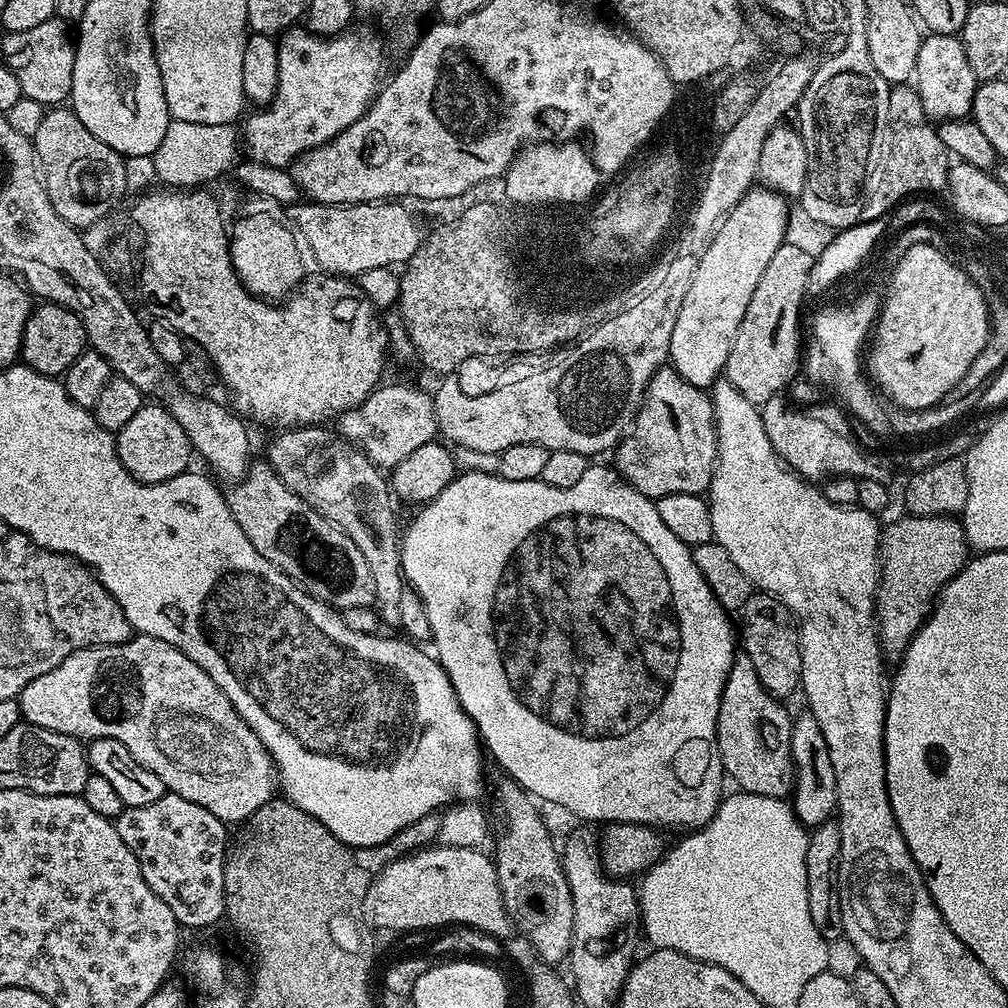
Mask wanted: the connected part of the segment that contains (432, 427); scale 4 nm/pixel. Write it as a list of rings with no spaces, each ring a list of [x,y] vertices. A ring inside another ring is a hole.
[[[404,384],[379,385],[356,408],[344,412],[336,428],[339,435],[356,444],[368,460],[382,470],[395,468],[411,451],[435,439],[438,432],[432,396]]]

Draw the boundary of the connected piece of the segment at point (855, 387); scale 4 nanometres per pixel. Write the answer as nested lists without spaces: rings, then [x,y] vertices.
[[[868,290],[860,293],[852,302],[832,304],[820,309],[812,322],[815,346],[805,351],[802,371],[793,377],[790,385],[791,399],[802,406],[812,406],[808,404],[818,401],[821,396],[836,395],[840,405],[864,423],[868,431],[878,436],[893,430],[894,418],[885,399],[872,387],[871,381],[866,379],[862,371],[862,353],[882,304],[881,293]]]

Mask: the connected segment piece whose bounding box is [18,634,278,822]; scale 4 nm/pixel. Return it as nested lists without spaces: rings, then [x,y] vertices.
[[[136,634],[131,640],[121,644],[97,644],[95,648],[83,648],[72,652],[65,660],[58,662],[58,666],[54,666],[54,670],[46,670],[46,674],[34,678],[34,682],[27,684],[20,691],[18,703],[21,717],[34,726],[42,726],[46,730],[54,730],[58,734],[75,736],[81,742],[91,742],[102,738],[114,738],[118,742],[122,742],[122,746],[126,746],[126,750],[130,750],[130,754],[134,754],[134,758],[138,758],[138,762],[142,762],[142,766],[146,766],[146,770],[150,770],[154,774],[158,774],[158,778],[162,778],[167,791],[186,798],[186,802],[198,802],[198,806],[210,810],[210,814],[214,814],[219,820],[225,822],[246,821],[250,818],[250,814],[254,814],[254,810],[258,810],[258,806],[273,799],[274,793],[277,791],[278,773],[272,762],[271,754],[266,750],[266,746],[262,746],[258,734],[254,734],[254,730],[250,730],[250,726],[246,726],[246,722],[238,714],[238,710],[234,710],[230,698],[226,698],[226,694],[222,694],[222,690],[218,690],[214,678],[210,678],[210,674],[206,674],[206,670],[202,670],[202,666],[198,666],[198,662],[186,658],[186,654],[182,654],[182,650],[153,636]]]

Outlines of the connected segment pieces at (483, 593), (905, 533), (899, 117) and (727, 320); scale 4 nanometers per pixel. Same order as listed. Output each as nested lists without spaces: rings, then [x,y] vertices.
[[[593,463],[582,474],[582,479],[574,482],[569,488],[555,488],[545,484],[543,480],[531,480],[530,482],[510,482],[503,480],[501,476],[478,471],[461,471],[455,480],[442,490],[433,500],[428,501],[419,509],[420,513],[408,524],[408,529],[403,529],[400,546],[400,568],[404,571],[404,579],[411,591],[420,595],[420,600],[426,606],[426,618],[432,627],[431,643],[436,644],[434,655],[444,667],[444,672],[450,678],[452,688],[456,692],[458,702],[463,706],[464,712],[476,723],[477,733],[482,741],[483,747],[492,754],[493,758],[504,767],[506,777],[511,778],[519,784],[529,796],[537,801],[549,800],[568,812],[573,812],[580,819],[580,822],[592,822],[588,820],[604,820],[605,825],[609,824],[644,824],[648,828],[659,829],[660,824],[668,828],[684,828],[683,830],[695,830],[709,824],[716,814],[716,807],[720,805],[722,791],[720,787],[726,784],[726,773],[716,745],[716,719],[718,718],[718,706],[722,698],[722,690],[728,681],[728,675],[732,669],[734,651],[732,652],[732,624],[729,613],[714,598],[710,586],[702,578],[698,566],[692,557],[692,549],[683,544],[666,525],[662,518],[658,518],[658,510],[653,497],[643,496],[636,488],[625,484],[620,478],[620,473],[615,467],[604,464]]]
[[[909,514],[902,515],[901,520],[896,520],[892,525],[883,529],[880,538],[880,554],[882,557],[882,567],[879,571],[880,582],[876,590],[876,611],[874,613],[876,617],[876,627],[878,629],[878,635],[882,641],[882,648],[885,653],[896,652],[895,654],[903,653],[904,649],[908,647],[908,643],[914,638],[914,634],[927,620],[929,612],[932,611],[932,605],[935,604],[937,596],[940,595],[940,590],[951,582],[958,573],[964,569],[965,564],[970,559],[970,549],[968,546],[968,539],[964,533],[964,525],[955,515],[944,516],[914,516]]]
[[[893,87],[888,94],[886,124],[882,126],[882,134],[876,137],[874,154],[870,154],[870,162],[866,164],[861,221],[887,217],[897,204],[917,194],[943,193],[949,167],[950,154],[942,146],[939,131],[925,116],[915,87]]]
[[[763,186],[745,192],[720,224],[698,262],[698,270],[694,270],[690,291],[682,302],[682,310],[678,310],[674,334],[670,334],[668,354],[671,367],[695,388],[711,389],[723,373],[746,306],[750,306],[750,298],[754,298],[754,290],[770,258],[774,258],[774,250],[785,243],[788,208],[784,204],[787,204],[785,197]]]

